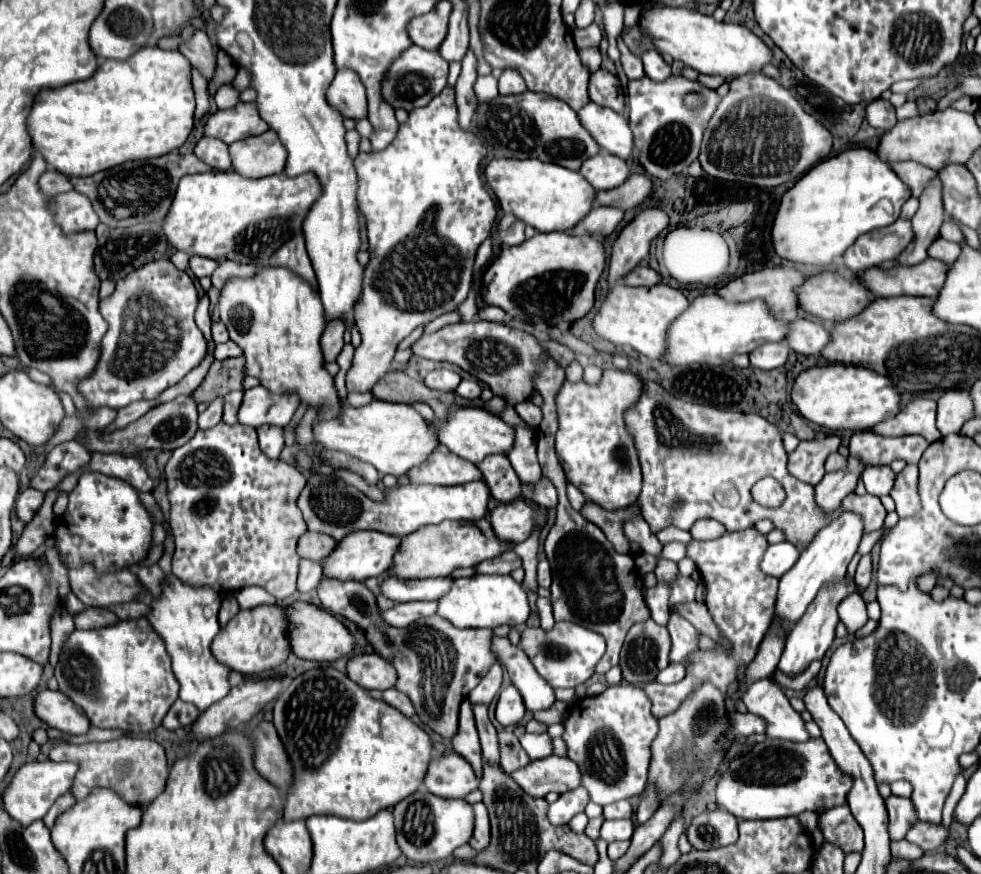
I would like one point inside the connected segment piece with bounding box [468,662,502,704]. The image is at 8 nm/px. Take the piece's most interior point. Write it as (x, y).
(490, 684)

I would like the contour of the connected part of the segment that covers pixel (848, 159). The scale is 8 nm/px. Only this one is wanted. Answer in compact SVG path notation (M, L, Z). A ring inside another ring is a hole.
M868 148L844 150L816 164L782 196L772 226L774 250L780 258L790 262L828 266L836 256L842 256L858 236L892 224L908 198L910 188L876 152ZM882 198L892 202L892 214L874 210Z

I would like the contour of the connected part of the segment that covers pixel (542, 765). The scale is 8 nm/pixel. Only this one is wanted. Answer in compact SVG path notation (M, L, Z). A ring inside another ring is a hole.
M560 756L532 760L510 776L526 790L526 794L536 798L544 798L548 792L564 794L580 786L580 770L576 770L576 764L572 764L570 758Z

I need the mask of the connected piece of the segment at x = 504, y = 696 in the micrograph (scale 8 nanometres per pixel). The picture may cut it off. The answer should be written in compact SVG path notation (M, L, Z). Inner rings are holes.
M508 686L500 692L498 704L496 704L496 720L502 726L518 726L526 714L524 702L520 692L514 686Z

